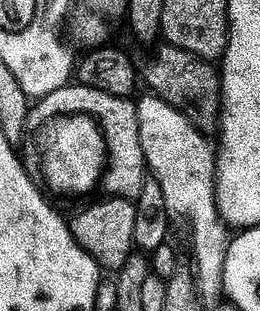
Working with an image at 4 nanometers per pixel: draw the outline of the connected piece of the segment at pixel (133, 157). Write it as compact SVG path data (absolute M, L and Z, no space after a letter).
M70 83L63 86L59 91L55 91L51 95L40 98L30 108L29 111L29 129L41 129L52 126L54 123L67 117L90 117L100 126L101 134L105 137L105 152L107 154L107 174L103 181L107 186L108 192L114 197L122 197L128 201L136 203L140 195L143 194L143 187L147 180L147 168L144 159L142 144L139 139L139 123L137 122L137 106L130 98L116 97L115 95L107 95L107 91L95 91L91 87L80 83Z

